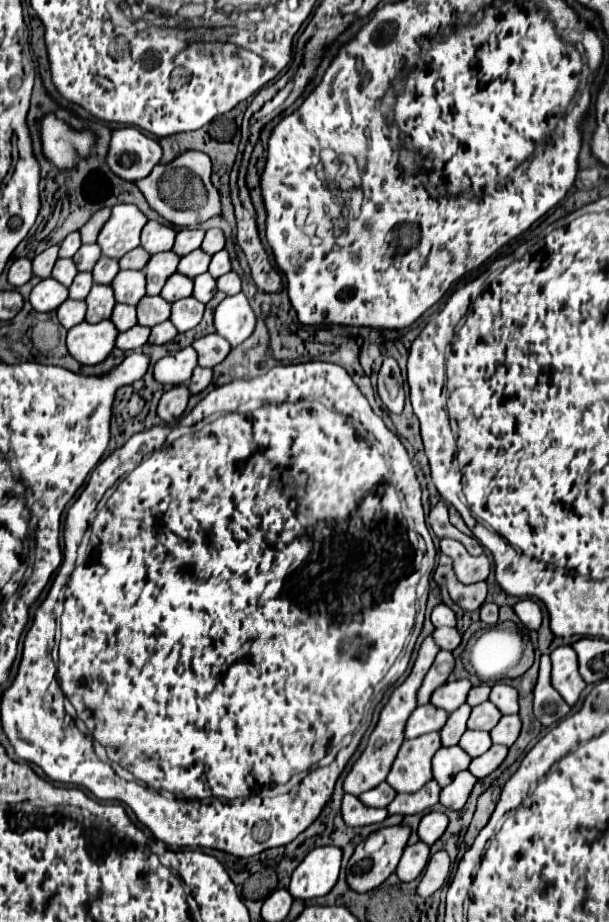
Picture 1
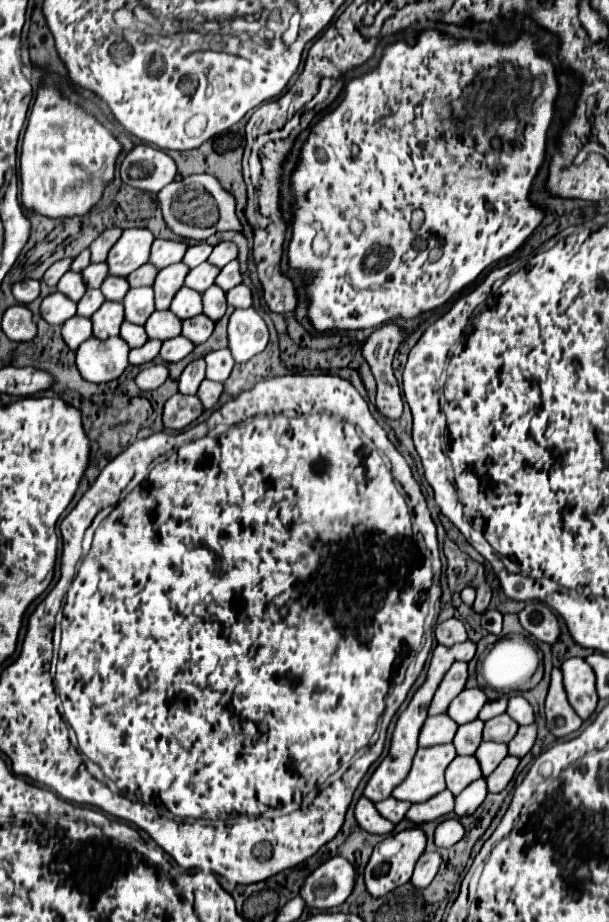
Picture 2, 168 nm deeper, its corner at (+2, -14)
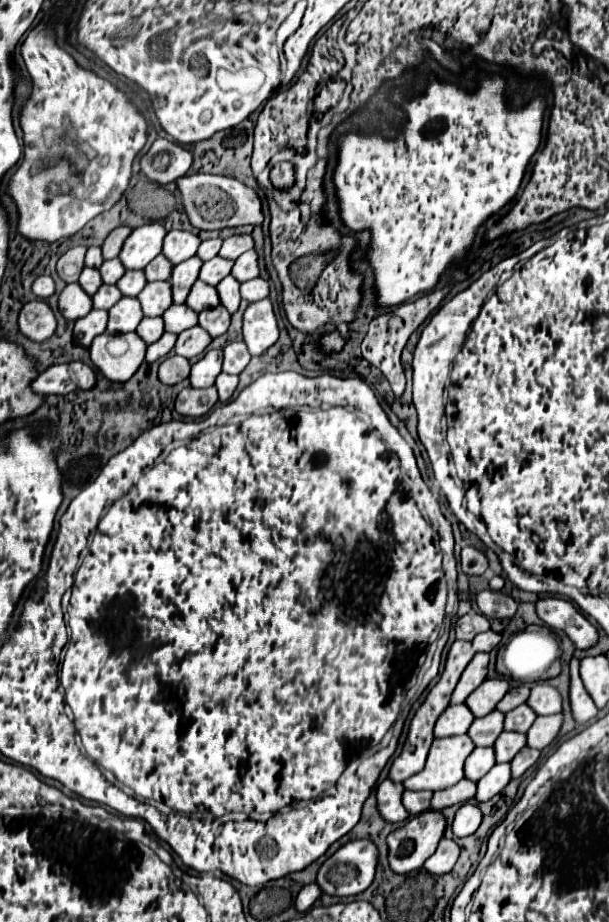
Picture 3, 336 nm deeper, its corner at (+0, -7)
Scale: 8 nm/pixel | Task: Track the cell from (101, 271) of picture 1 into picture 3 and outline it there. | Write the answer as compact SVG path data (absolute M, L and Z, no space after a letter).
M125 271L123 277L115 283L115 287L127 295L127 297L137 297L141 293L141 289L145 287L147 279L143 275L143 271Z

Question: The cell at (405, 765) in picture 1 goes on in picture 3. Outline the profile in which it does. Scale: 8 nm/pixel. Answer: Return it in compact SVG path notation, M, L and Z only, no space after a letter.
M467 735L433 739L425 767L409 777L403 787L411 791L439 791L455 785L463 779L463 761L473 749L475 745Z

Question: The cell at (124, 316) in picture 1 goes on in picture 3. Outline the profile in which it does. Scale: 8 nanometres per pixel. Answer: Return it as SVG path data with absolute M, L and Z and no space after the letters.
M145 317L143 323L139 323L137 327L137 335L149 345L153 341L157 341L161 335L163 335L163 319L161 317L155 317L155 319L149 319Z

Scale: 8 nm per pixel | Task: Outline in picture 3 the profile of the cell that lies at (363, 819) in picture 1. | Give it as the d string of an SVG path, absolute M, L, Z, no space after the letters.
M389 779L377 783L375 795L377 795L377 811L387 823L401 823L409 817L405 807L401 805L401 783L391 783Z

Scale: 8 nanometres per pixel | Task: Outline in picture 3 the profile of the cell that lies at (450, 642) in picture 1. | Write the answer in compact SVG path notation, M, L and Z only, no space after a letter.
M485 631L485 633L475 635L473 645L475 645L475 651L491 651L499 641L501 641L501 635L499 635L499 633L495 633L495 631Z

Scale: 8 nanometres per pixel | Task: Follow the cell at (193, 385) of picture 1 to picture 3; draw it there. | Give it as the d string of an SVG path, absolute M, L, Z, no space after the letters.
M219 373L219 379L215 379L215 387L217 387L217 391L219 391L219 401L221 401L221 403L225 403L225 401L233 395L237 383L239 383L239 377L237 377L237 375Z

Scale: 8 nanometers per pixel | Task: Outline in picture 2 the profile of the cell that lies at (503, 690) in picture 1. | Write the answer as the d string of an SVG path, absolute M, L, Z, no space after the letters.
M513 696L513 698L509 700L507 714L513 716L519 724L533 724L533 722L535 722L533 706L531 706L523 696Z

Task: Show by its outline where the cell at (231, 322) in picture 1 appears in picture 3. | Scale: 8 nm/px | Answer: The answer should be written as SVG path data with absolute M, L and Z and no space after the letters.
M269 299L249 303L243 313L243 341L251 355L261 355L279 337L277 319Z

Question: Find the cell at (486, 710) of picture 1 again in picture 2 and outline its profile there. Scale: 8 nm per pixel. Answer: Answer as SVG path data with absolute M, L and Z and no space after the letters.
M501 714L497 718L491 718L485 724L485 736L483 740L493 740L493 742L511 742L517 734L519 724L509 716L509 714Z

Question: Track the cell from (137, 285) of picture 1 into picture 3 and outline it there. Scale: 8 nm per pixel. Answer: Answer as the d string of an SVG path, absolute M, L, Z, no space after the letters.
M151 281L145 285L143 293L139 293L137 299L145 317L161 317L161 313L173 303L171 285L169 281Z

